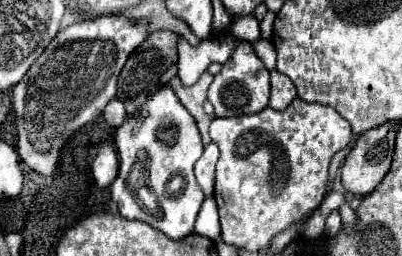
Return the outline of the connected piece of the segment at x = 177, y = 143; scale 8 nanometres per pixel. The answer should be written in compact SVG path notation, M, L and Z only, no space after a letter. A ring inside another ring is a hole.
M161 85L147 95L137 113L127 115L115 129L119 173L111 185L111 201L127 219L139 219L157 227L171 239L193 233L193 223L205 197L197 189L193 165L203 153L195 119L177 99L171 85Z

